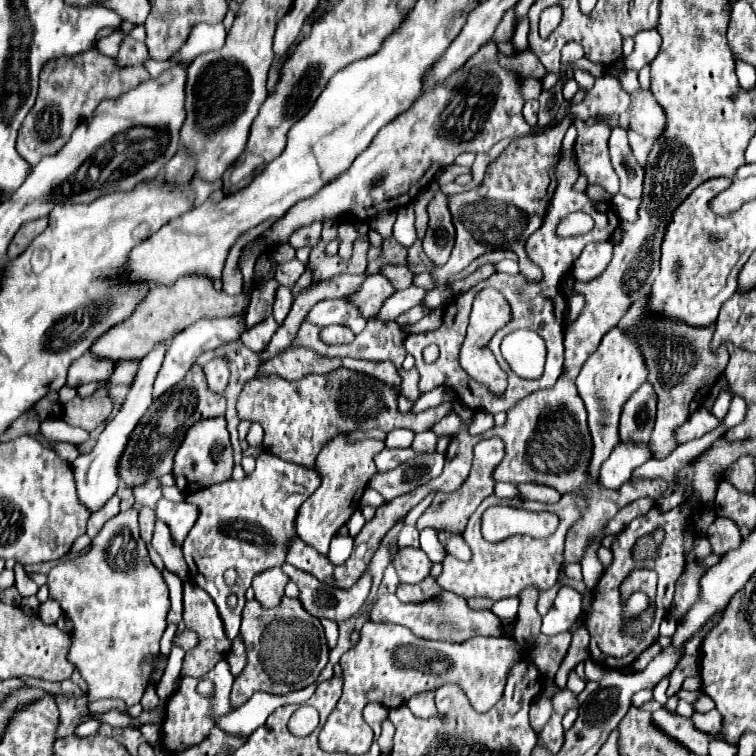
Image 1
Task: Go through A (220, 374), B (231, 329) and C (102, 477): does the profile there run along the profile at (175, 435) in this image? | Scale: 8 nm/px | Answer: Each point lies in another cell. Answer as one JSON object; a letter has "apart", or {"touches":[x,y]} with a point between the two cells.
{"A":{"touches":[207,385]},"B":{"touches":[176,382]},"C":{"touches":[127,442]}}

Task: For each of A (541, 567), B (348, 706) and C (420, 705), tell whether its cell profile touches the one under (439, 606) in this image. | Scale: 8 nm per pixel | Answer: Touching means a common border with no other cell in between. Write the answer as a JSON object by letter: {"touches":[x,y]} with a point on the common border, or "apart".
{"A":{"touches":[455,594]},"B":{"touches":[432,639]},"C":"apart"}

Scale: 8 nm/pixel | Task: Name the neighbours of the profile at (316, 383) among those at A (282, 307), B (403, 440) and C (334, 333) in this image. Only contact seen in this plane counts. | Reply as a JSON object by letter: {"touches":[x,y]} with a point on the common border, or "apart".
{"A":"apart","B":{"touches":[403,428]},"C":"apart"}

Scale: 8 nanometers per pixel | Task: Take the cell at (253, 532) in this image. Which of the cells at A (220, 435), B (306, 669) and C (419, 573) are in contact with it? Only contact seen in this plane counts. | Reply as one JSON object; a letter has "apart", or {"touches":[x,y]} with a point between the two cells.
{"A":{"touches":[208,486]},"B":{"touches":[241,618]},"C":"apart"}

